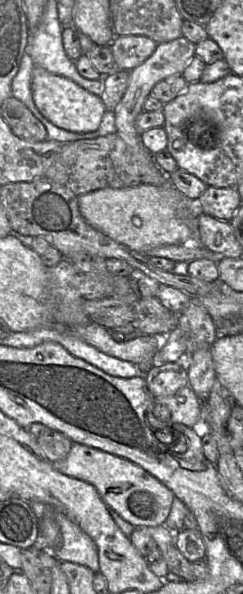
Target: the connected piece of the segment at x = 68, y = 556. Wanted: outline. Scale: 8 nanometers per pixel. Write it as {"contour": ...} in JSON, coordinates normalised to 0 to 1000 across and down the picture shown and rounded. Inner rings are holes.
{"contour":[[[136,847],[132,857],[160,875],[185,870],[226,872],[243,882],[251,912],[206,926],[243,944],[337,949],[391,965],[412,963],[399,919],[317,880],[177,847]]]}

